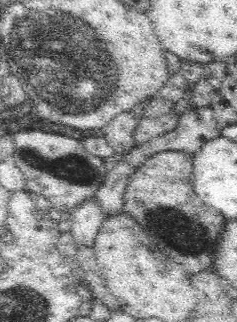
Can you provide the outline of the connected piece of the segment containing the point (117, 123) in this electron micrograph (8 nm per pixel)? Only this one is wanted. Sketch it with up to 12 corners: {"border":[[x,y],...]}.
{"border":[[118,114],[104,127],[102,137],[115,152],[134,147],[138,120]]}

